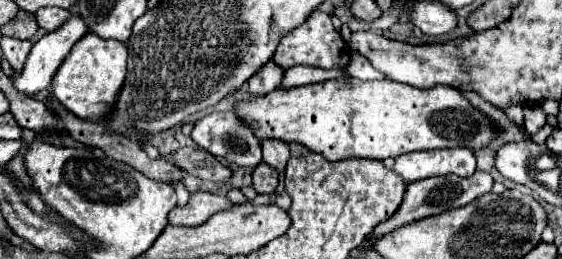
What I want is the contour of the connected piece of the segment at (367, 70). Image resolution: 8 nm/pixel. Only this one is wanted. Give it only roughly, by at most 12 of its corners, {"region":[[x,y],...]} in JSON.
{"region":[[351,55],[347,75],[361,81],[383,79],[363,55]]}

